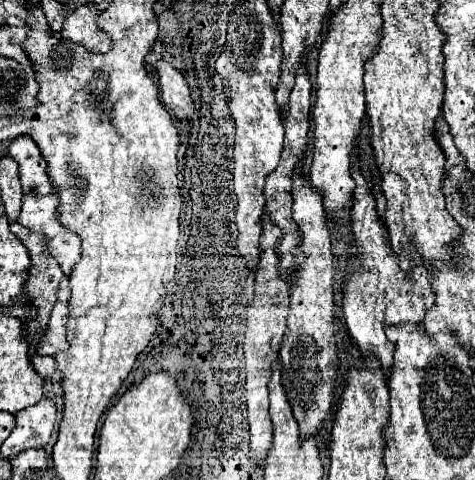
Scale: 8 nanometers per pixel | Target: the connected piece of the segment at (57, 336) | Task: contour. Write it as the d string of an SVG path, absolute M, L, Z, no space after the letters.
M56 302L50 314L48 328L42 336L38 354L40 356L54 356L56 352L68 350L68 340L66 340L66 320L68 320L68 302Z

